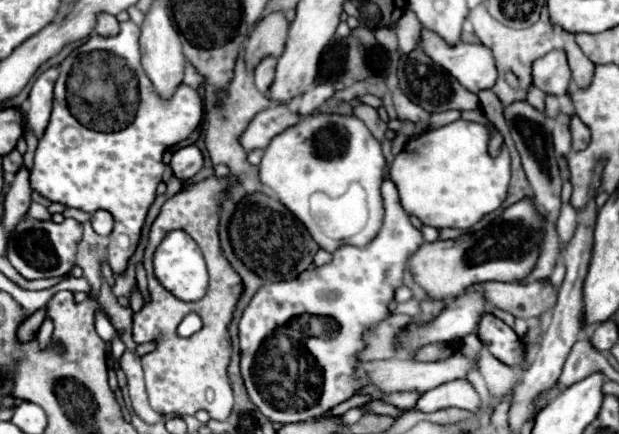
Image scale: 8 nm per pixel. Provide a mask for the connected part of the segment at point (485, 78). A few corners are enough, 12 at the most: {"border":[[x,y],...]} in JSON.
{"border":[[422,29],[418,47],[472,93],[496,83],[492,51],[448,47]]}

